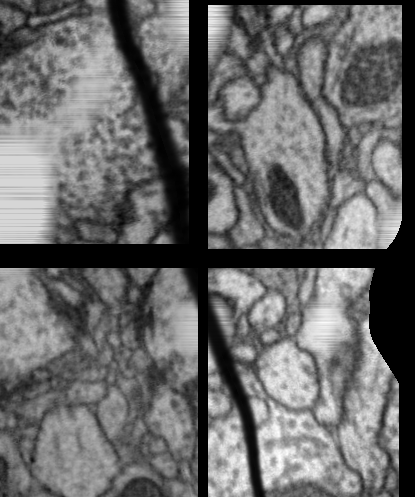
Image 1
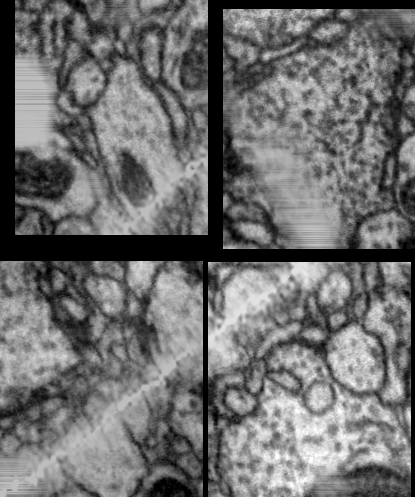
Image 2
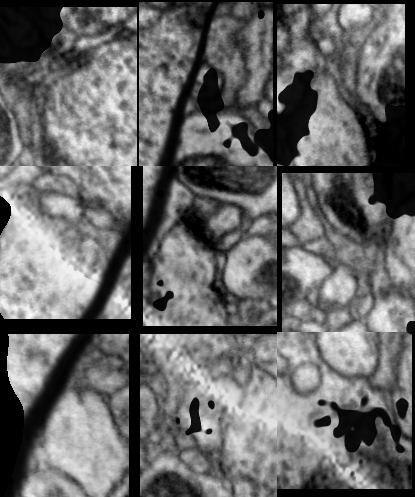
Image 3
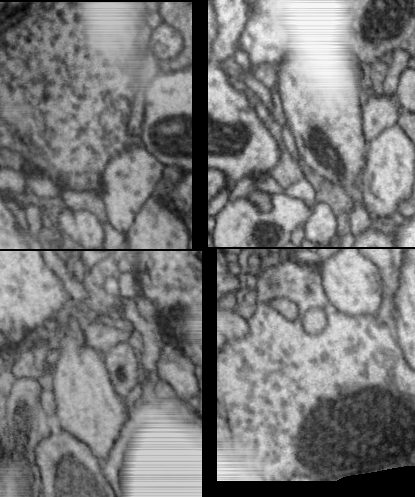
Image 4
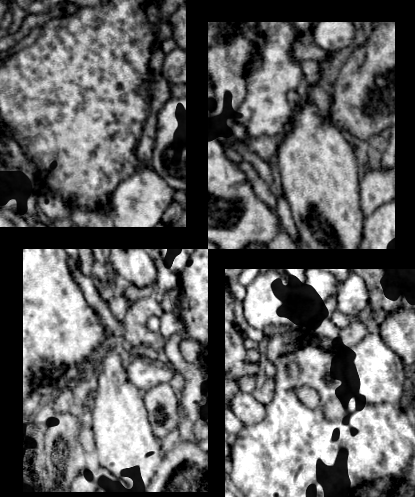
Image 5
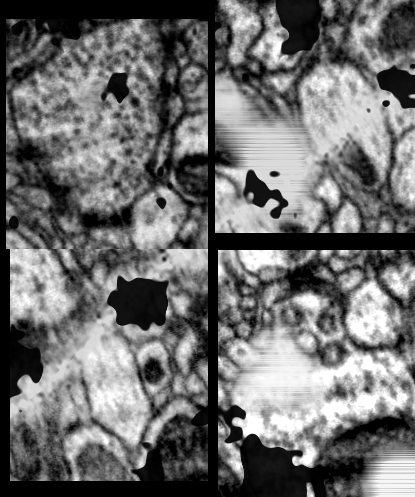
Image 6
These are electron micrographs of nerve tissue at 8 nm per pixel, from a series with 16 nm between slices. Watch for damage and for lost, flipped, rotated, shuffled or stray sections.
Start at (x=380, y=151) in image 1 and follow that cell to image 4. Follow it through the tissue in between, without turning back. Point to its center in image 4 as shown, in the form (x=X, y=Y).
(x=414, y=94)

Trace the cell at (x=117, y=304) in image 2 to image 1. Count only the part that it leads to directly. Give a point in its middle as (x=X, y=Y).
(x=111, y=284)

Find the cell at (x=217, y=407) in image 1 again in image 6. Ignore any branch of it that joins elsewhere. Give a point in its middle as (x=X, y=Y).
(x=239, y=350)

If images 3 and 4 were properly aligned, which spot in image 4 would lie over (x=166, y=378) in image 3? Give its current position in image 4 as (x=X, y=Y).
(x=141, y=334)

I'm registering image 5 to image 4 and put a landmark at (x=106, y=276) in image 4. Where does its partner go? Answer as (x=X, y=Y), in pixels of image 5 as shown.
(x=147, y=315)

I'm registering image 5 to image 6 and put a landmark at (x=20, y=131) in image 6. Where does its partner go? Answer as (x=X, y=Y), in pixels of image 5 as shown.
(x=4, y=114)

